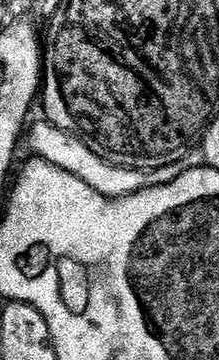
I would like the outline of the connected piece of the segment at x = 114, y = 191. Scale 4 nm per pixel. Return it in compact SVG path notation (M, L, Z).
M40 119L35 126L30 126L29 139L31 135L31 149L36 158L41 161L48 161L53 167L61 167L69 171L69 175L77 175L93 191L97 191L105 197L112 199L117 197L128 197L131 193L139 193L142 189L152 189L158 185L169 183L183 174L184 166L182 164L170 165L169 167L157 167L150 171L142 169L126 169L120 165L110 165L107 161L101 159L81 139L71 136L71 134L61 131L56 125L51 124L46 119Z

